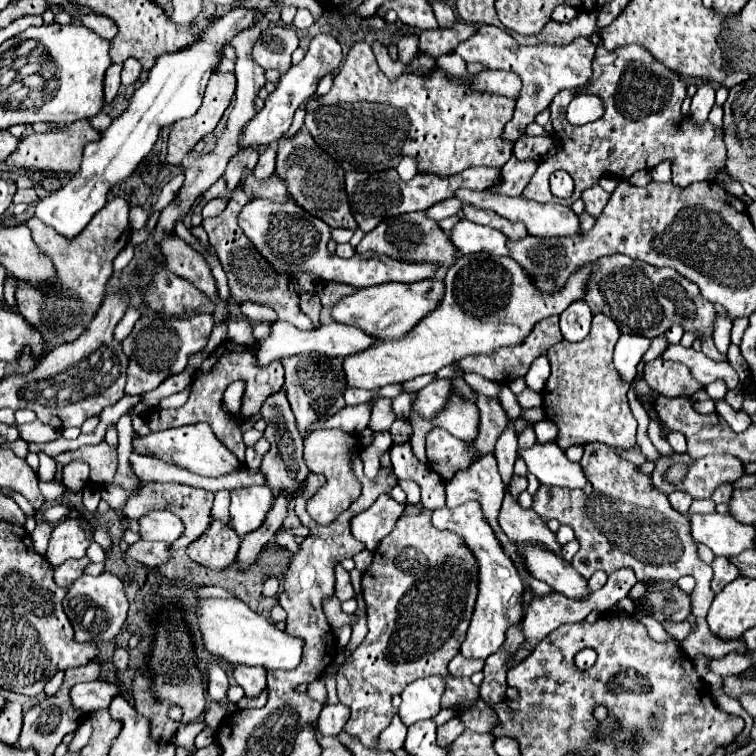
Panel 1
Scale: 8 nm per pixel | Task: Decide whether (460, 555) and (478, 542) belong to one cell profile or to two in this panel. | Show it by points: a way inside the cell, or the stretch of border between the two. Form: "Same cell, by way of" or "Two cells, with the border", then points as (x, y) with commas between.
Two cells, with the border (434, 526), (442, 531), (451, 530), (451, 532), (459, 534), (465, 541), (465, 544), (471, 549), (471, 552), (477, 557), (479, 563), (479, 590)

